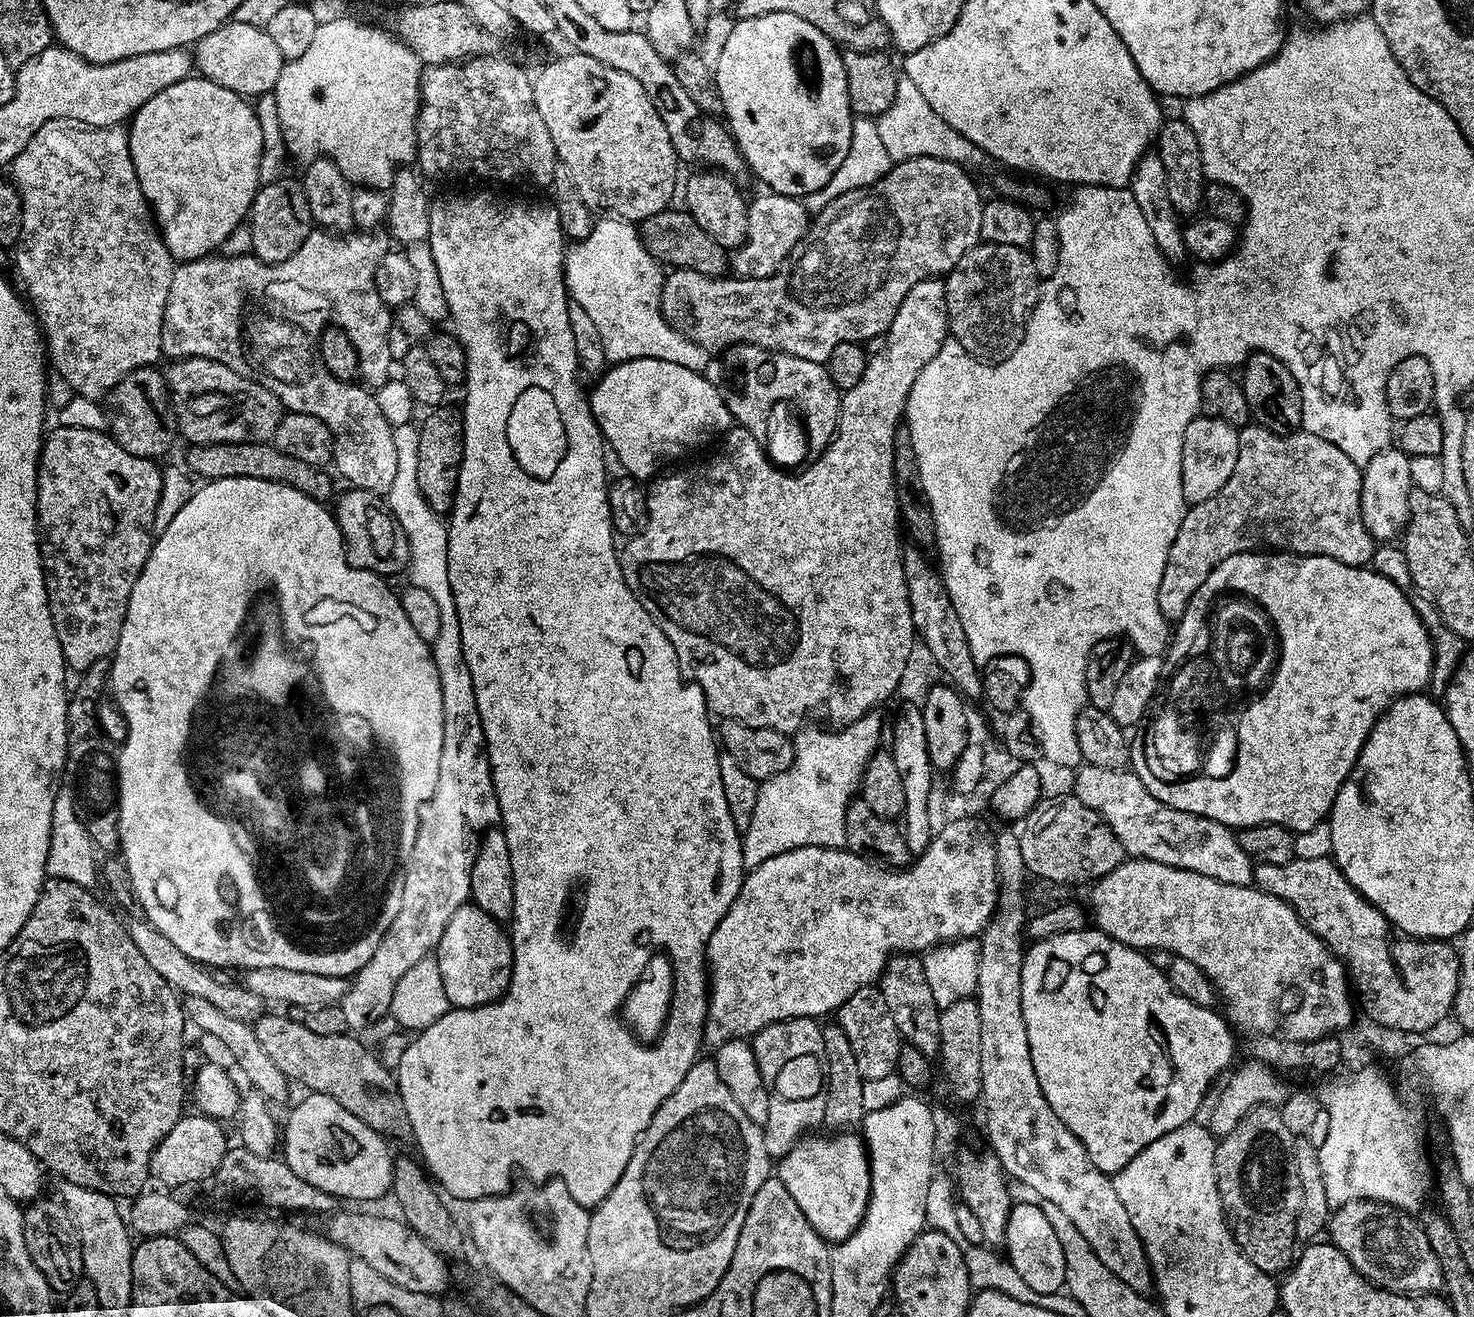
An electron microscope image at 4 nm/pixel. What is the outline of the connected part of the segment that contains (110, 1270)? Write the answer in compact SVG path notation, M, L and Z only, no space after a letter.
M67 1182L59 1186L61 1187L59 1199L74 1217L74 1227L80 1237L84 1276L92 1284L95 1295L100 1298L102 1296L131 1297L134 1240L125 1217L123 1220L119 1210L116 1209L117 1201L107 1196L105 1192L96 1192L93 1188L83 1188Z

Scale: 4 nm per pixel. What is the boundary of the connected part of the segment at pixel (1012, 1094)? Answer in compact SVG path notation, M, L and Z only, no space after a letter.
M996 832L996 879L998 895L996 910L978 939L978 986L975 1001L978 1019L982 1021L982 1086L980 1095L984 1104L984 1124L988 1127L991 1151L1000 1159L1000 1165L1013 1181L1025 1184L1040 1195L1043 1202L1054 1202L1074 1222L1078 1234L1094 1250L1098 1262L1114 1274L1130 1290L1141 1294L1153 1291L1154 1277L1148 1264L1148 1255L1114 1190L1112 1176L1098 1170L1086 1154L1086 1146L1070 1134L1068 1127L1050 1110L1050 1102L1042 1094L1034 1062L1030 1058L1030 1042L1026 1038L1026 1022L1022 1014L1022 966L1026 951L1024 925L1024 879L1030 873L1022 862L1019 835Z

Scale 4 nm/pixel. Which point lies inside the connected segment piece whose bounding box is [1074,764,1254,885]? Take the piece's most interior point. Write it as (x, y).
(1149, 830)

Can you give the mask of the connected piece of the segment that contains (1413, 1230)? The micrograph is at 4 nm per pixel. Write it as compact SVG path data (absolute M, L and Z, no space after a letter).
M1355 1200L1331 1213L1326 1229L1330 1243L1358 1270L1364 1279L1377 1288L1405 1294L1436 1294L1444 1287L1438 1254L1424 1233L1424 1225L1415 1215L1377 1200Z

